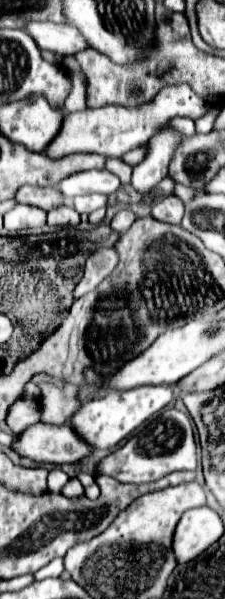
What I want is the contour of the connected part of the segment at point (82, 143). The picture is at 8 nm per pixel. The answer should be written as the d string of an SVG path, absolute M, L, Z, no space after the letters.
M187 84L167 86L157 94L155 102L145 104L141 108L99 106L99 108L89 108L85 112L67 112L63 118L61 132L55 136L55 140L51 140L51 144L43 152L45 152L45 156L51 156L53 160L57 160L61 156L77 154L77 152L121 158L125 152L145 144L153 136L153 132L159 124L165 124L175 116L187 116L187 118L197 120L206 112L205 101L199 98Z

